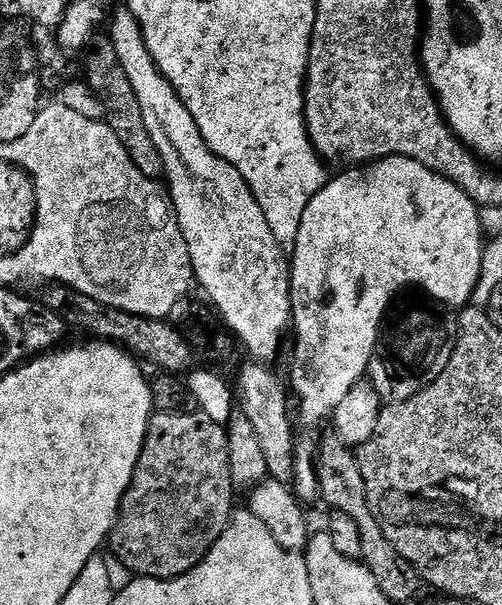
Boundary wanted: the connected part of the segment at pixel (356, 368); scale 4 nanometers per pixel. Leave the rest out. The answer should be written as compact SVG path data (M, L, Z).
M390 156L343 171L347 172L332 175L309 206L305 206L293 245L295 257L292 255L289 260L293 332L295 328L295 357L291 360L289 388L299 399L299 420L307 428L319 428L326 420L328 423L345 394L367 376L375 345L381 339L379 327L391 299L402 288L416 284L428 292L426 295L432 301L448 309L459 310L470 305L481 274L485 247L479 205L465 194L465 190L421 166L421 162Z

